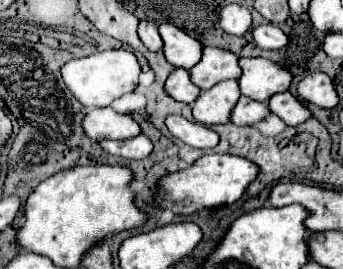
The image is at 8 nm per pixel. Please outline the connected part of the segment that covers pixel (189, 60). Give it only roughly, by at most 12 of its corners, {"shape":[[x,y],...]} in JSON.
{"shape":[[161,24],[163,54],[177,68],[193,68],[203,44],[173,24]]}

